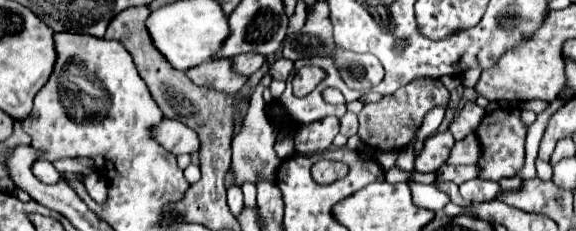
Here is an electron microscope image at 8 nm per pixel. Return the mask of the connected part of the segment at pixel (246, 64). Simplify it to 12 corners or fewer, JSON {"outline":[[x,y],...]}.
{"outline":[[260,53],[234,57],[234,71],[252,75],[266,61]]}

